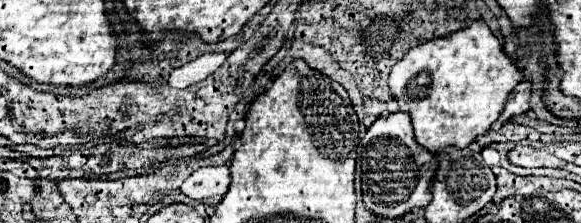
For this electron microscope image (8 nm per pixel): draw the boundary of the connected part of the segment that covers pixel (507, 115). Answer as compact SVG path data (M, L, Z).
M527 79L527 81L519 83L517 89L513 89L513 93L509 95L509 99L507 99L507 103L505 103L505 109L503 109L501 117L499 117L501 123L505 123L507 119L511 119L511 117L515 117L515 115L521 115L521 113L527 113L527 111L529 111L531 85L533 85L533 83Z

